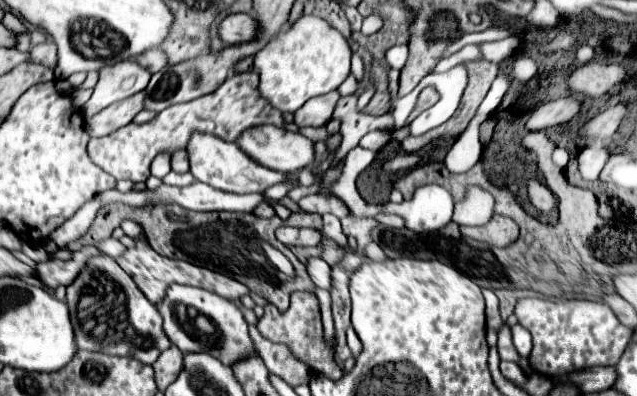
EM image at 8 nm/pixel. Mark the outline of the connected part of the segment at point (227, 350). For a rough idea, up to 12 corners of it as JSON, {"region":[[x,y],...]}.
{"region":[[172,284],[158,312],[182,352],[222,364],[256,352],[242,312]]}

